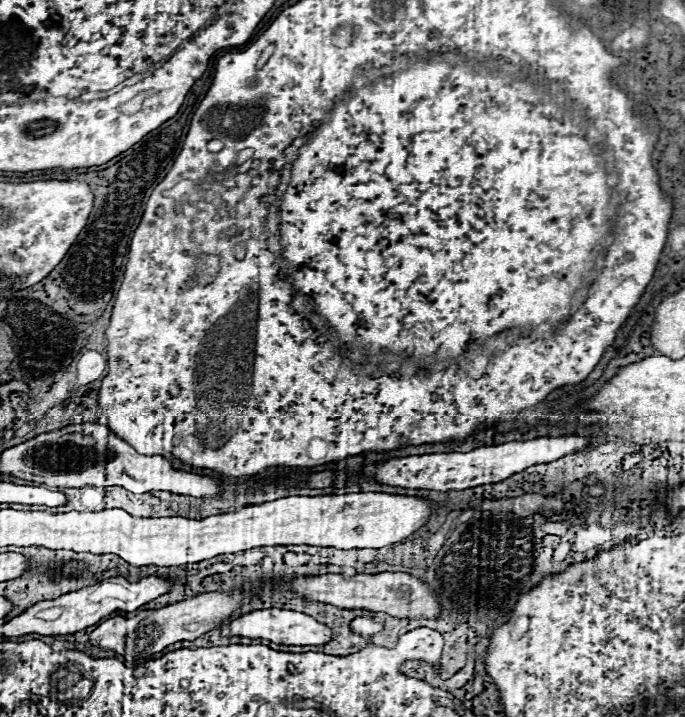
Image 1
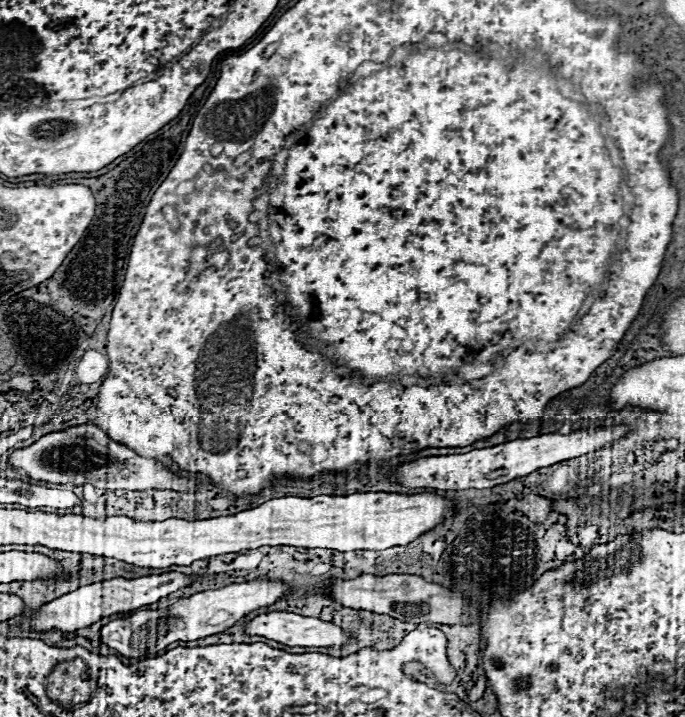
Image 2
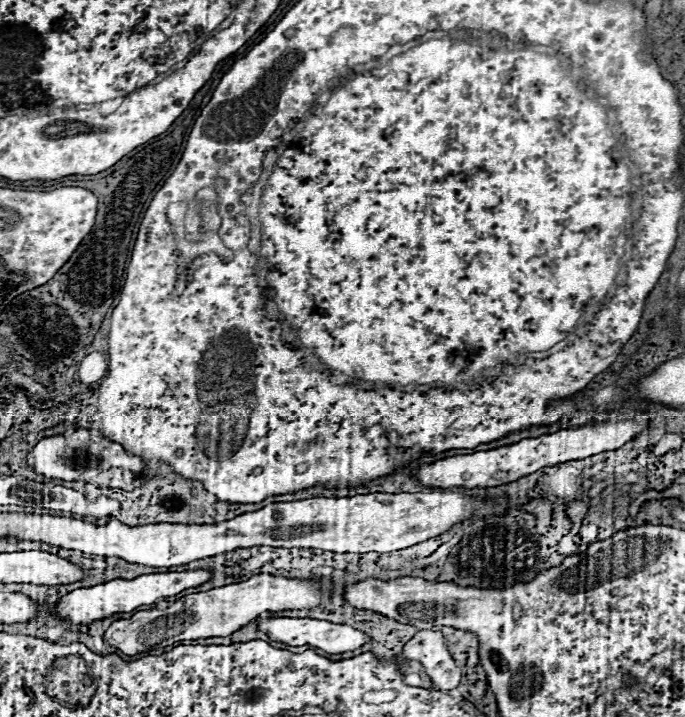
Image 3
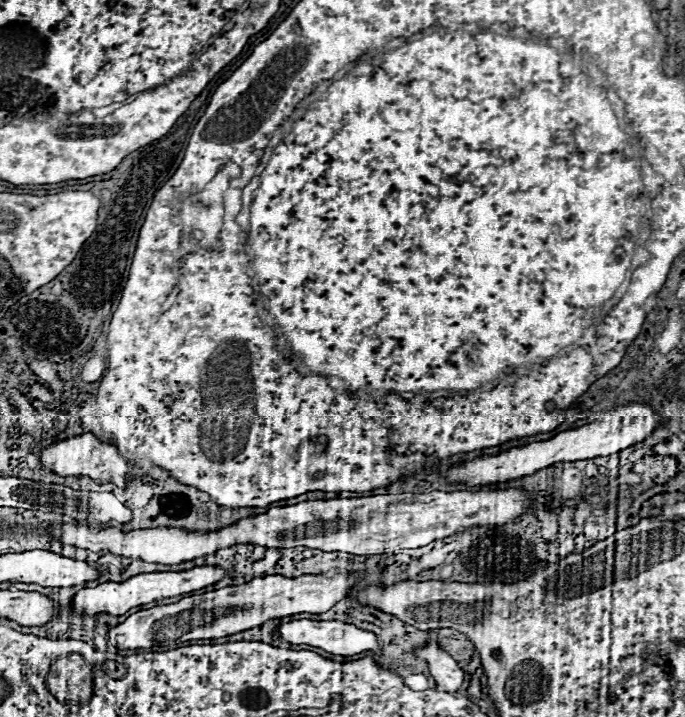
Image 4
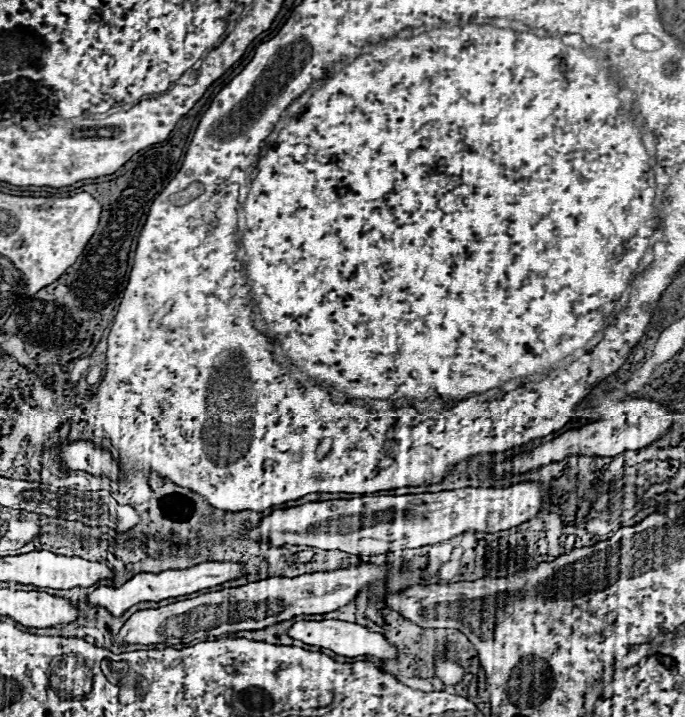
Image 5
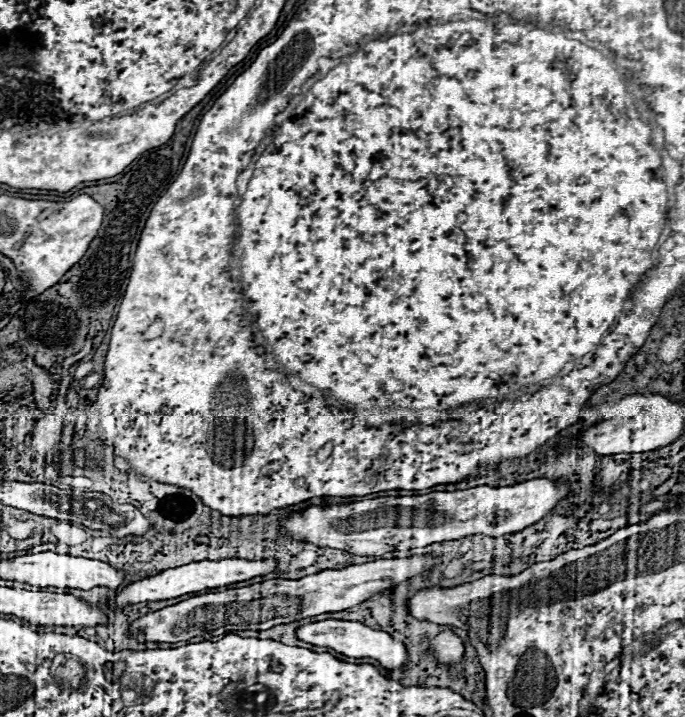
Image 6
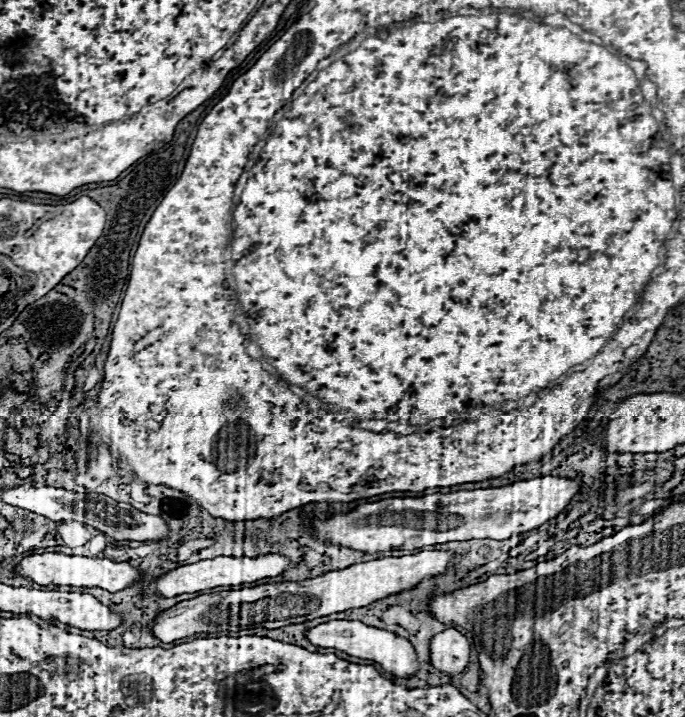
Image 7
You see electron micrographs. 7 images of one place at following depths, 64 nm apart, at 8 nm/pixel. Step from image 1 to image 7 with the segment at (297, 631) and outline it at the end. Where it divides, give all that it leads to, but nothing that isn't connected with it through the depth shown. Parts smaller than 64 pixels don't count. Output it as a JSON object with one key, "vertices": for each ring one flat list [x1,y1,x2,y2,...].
{"vertices":[[332,620,332,622,324,622,318,624,314,628,306,630,306,638,314,644,314,646,322,646,322,648,334,648,340,652,346,652,348,656,356,656,356,658,368,658,378,662,386,672,394,674,394,676,402,676,402,678,410,678,416,670,418,670,418,662,416,662,416,652,412,648,412,644,406,638,398,638,392,632,374,628,374,626,366,626,358,620]]}

